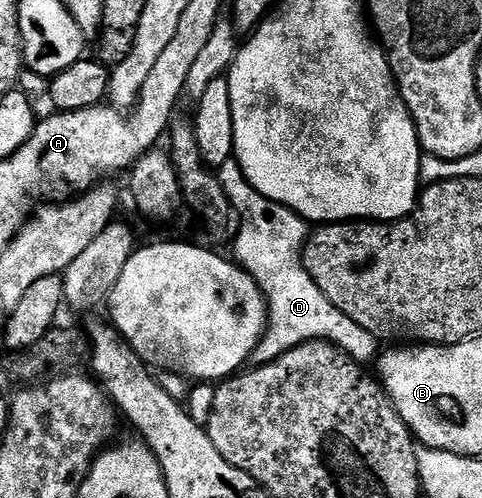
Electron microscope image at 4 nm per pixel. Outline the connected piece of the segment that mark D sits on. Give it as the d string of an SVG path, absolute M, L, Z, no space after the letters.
M232 159L223 164L217 171L217 176L232 210L237 214L237 228L233 233L234 260L255 280L257 287L263 292L263 298L267 300L267 330L254 351L254 364L268 365L281 354L302 345L304 341L330 341L353 361L374 362L381 349L377 338L369 335L365 327L357 327L357 323L353 323L349 315L337 311L337 307L333 307L333 303L325 299L321 287L313 283L309 271L303 269L303 242L304 234L309 229L308 222L298 213L282 208L275 201L267 201L267 210L263 217L259 217L259 192L248 183L237 161Z

